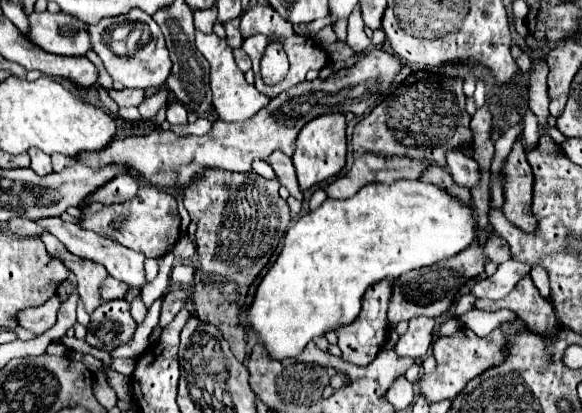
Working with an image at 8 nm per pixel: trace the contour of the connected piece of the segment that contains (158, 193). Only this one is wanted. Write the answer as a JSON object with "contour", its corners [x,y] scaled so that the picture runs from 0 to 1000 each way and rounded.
{"contour":[[[251,446],[237,460],[237,475],[230,484],[220,484],[213,494],[182,499],[158,489],[141,499],[137,552],[199,581],[203,591],[213,591],[223,605],[247,610],[251,625],[275,625],[289,615],[292,596],[299,596],[309,576],[309,518],[302,484],[292,465],[282,465],[275,455],[254,455]]]}

